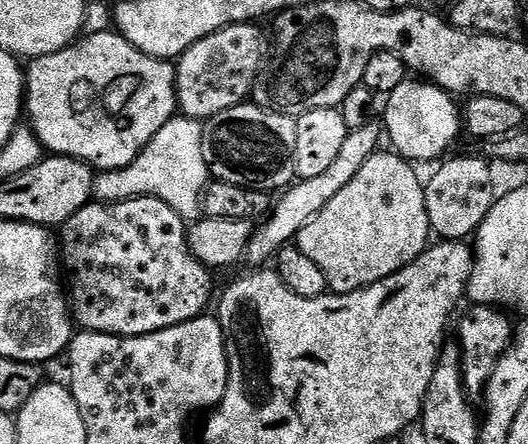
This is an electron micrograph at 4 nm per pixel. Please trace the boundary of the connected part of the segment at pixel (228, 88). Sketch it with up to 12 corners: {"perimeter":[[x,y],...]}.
{"perimeter":[[255,23],[197,39],[175,65],[182,116],[244,104],[269,61]]}

